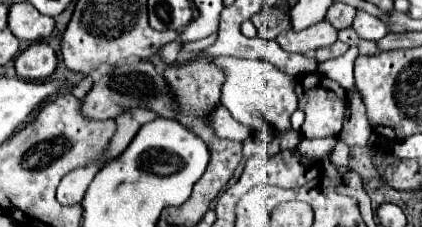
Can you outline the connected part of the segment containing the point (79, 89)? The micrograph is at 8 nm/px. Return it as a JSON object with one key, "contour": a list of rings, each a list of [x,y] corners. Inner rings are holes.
{"contour":[[[86,75],[86,77],[82,77],[82,81],[80,83],[76,83],[74,87],[72,87],[72,95],[74,97],[78,97],[78,99],[82,99],[88,91],[90,91],[90,85],[92,85],[92,77],[90,75]]]}

